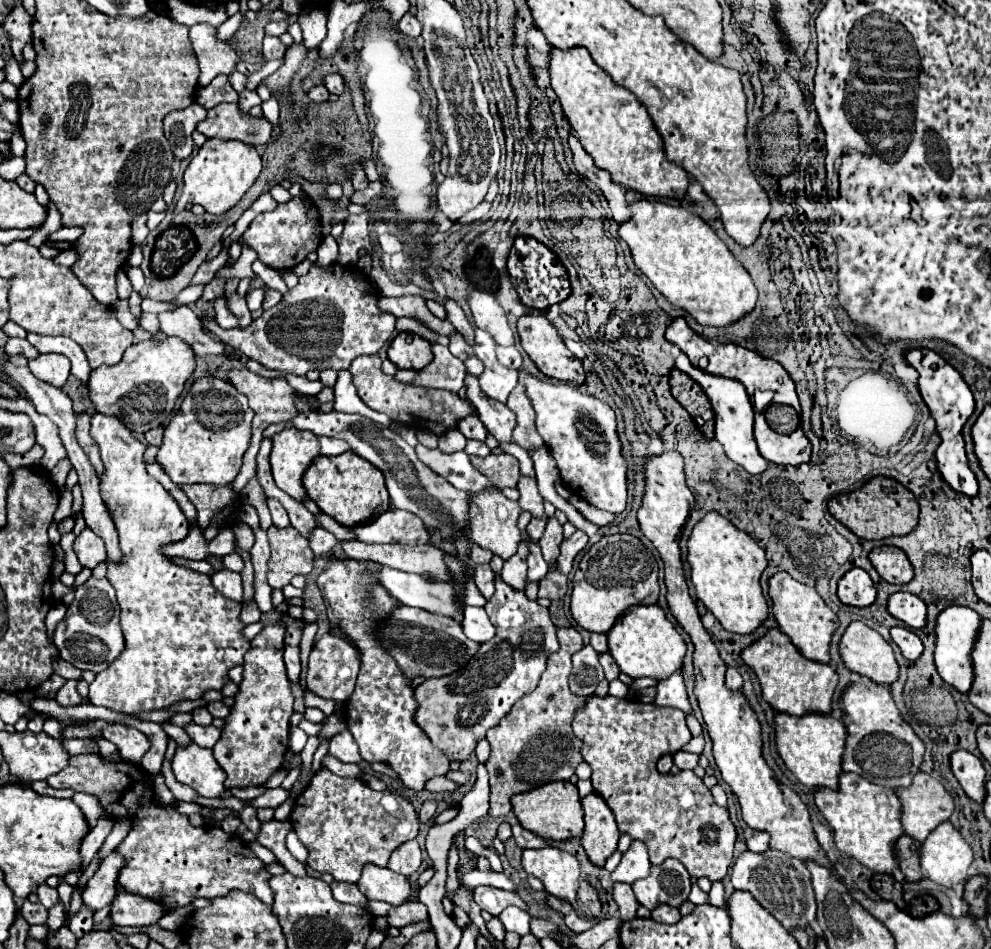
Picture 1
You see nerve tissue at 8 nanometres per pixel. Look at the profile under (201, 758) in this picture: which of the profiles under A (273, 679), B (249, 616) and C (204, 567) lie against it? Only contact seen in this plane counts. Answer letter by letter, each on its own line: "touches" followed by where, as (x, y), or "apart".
A: touches (221, 768)
B: apart
C: apart

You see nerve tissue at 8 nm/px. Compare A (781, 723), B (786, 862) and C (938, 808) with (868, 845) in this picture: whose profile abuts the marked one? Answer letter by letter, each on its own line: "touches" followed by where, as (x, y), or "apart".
A: touches (830, 787)
B: apart
C: touches (901, 812)

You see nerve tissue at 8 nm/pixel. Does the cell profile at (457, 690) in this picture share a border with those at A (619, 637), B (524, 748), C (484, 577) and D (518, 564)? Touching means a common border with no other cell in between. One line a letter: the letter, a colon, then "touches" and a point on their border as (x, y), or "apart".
A: apart
B: touches (530, 691)
C: touches (494, 587)
D: touches (508, 585)

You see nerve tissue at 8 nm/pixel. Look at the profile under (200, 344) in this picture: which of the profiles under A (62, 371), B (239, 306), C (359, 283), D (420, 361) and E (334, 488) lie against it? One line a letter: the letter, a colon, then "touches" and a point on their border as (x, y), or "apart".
A: apart
B: apart
C: touches (211, 334)
D: apart
E: apart

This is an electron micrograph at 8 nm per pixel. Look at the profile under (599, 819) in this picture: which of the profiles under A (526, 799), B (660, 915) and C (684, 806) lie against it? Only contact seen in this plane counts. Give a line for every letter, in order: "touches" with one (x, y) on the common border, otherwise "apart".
A: touches (582, 818)
B: apart
C: touches (609, 809)

